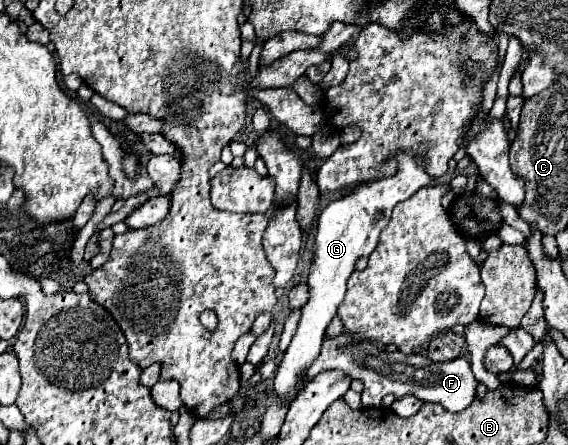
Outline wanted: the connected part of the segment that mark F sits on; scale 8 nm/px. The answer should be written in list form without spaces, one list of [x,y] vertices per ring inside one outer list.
[[[342,332],[336,338],[324,338],[322,352],[318,356],[318,362],[314,362],[306,376],[312,380],[324,370],[340,370],[352,380],[364,382],[362,390],[362,404],[364,406],[380,406],[380,400],[386,394],[394,394],[394,398],[402,398],[406,394],[414,394],[416,398],[424,402],[436,402],[442,404],[450,412],[462,412],[474,402],[478,382],[470,370],[470,364],[466,358],[456,358],[450,362],[432,362],[426,356],[410,354],[402,356],[402,352],[386,352],[380,350],[374,342],[358,338],[354,334]]]

